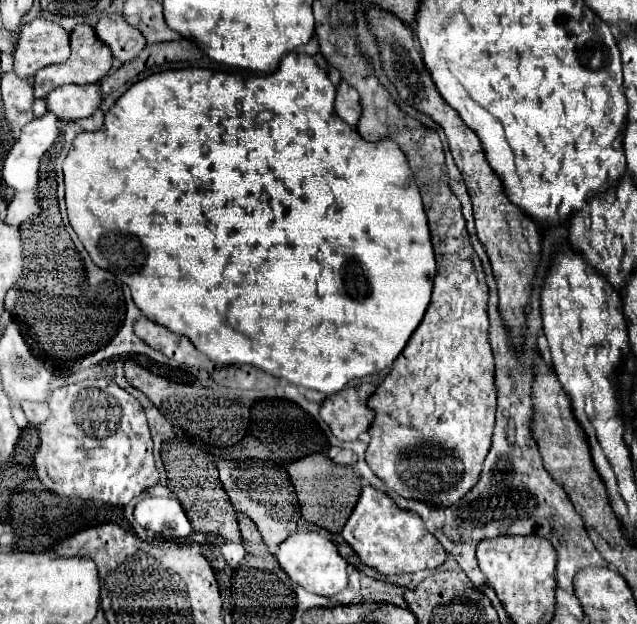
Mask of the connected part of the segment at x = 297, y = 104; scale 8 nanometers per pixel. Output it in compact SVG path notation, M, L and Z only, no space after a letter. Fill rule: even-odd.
M301 50L287 54L279 70L265 76L247 72L239 76L239 72L215 72L207 68L165 70L133 84L109 108L101 130L81 132L75 138L63 162L65 202L73 230L91 260L131 288L133 302L149 320L185 334L215 364L251 364L295 386L325 394L335 394L349 380L377 374L395 362L423 320L437 270L421 192L403 150L393 140L363 140L355 128L337 118L333 100L335 86L327 72ZM261 112L273 112L273 118L259 124L257 116Z

